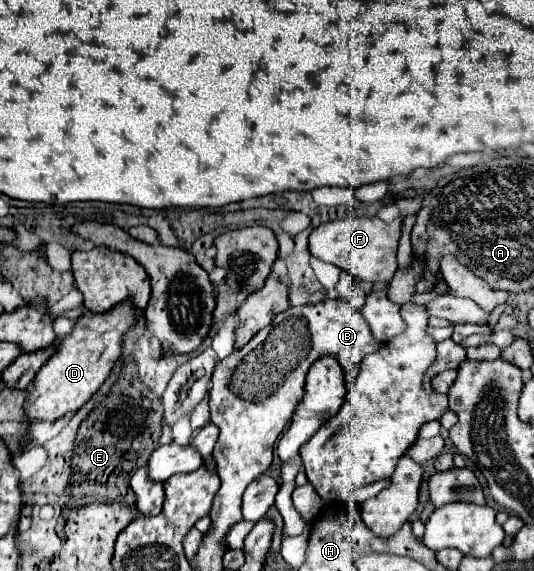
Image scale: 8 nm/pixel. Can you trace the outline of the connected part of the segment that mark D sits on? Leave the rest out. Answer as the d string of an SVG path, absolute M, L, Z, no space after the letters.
M129 303L115 307L109 313L85 313L77 319L73 331L57 343L55 353L49 361L37 371L35 387L25 399L25 415L27 423L37 421L59 421L67 413L81 409L91 395L99 389L99 385L109 377L115 361L121 355L121 341L127 329L133 327L137 311Z

